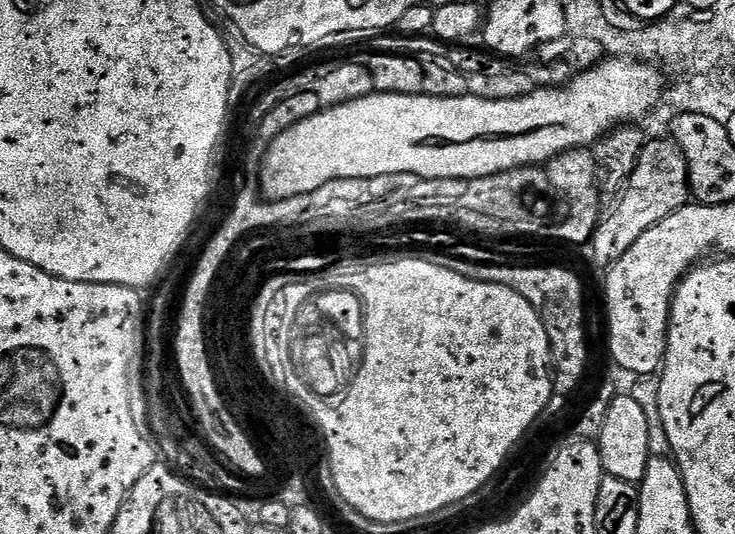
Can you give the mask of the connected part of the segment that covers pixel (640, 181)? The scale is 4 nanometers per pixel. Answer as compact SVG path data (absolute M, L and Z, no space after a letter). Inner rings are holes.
M671 138L665 140L649 139L647 144L641 150L641 154L637 159L637 164L628 180L628 185L624 189L622 195L617 201L618 206L613 210L612 214L601 219L595 232L592 234L591 248L596 258L597 264L606 270L612 266L631 246L646 232L650 230L650 226L658 226L658 222L662 222L662 218L670 218L670 214L674 214L674 210L681 208L683 204L689 203L690 200L690 177L688 175L688 164L684 160L684 152Z

